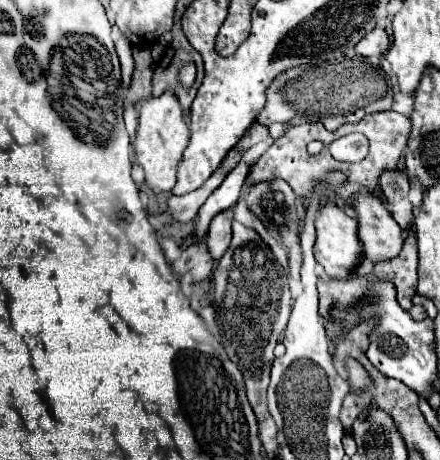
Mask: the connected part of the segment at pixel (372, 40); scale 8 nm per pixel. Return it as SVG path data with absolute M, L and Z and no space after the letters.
M374 29L368 35L364 35L364 39L360 39L360 43L356 45L356 53L360 53L362 57L380 57L388 51L388 33L384 29Z

